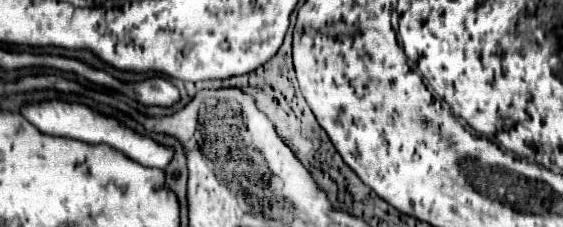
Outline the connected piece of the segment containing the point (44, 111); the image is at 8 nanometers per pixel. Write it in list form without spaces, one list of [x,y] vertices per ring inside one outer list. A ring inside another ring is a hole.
[[[45,102],[45,104],[31,104],[23,108],[23,116],[37,126],[41,132],[51,134],[51,136],[63,136],[63,138],[73,138],[73,140],[81,140],[87,144],[107,144],[119,152],[123,152],[127,158],[137,160],[143,166],[149,168],[165,168],[171,160],[171,150],[157,146],[151,138],[147,136],[139,136],[133,130],[125,128],[123,124],[119,124],[115,118],[107,118],[101,116],[97,112],[93,112],[91,108],[83,106],[83,104],[75,104],[75,102]]]

